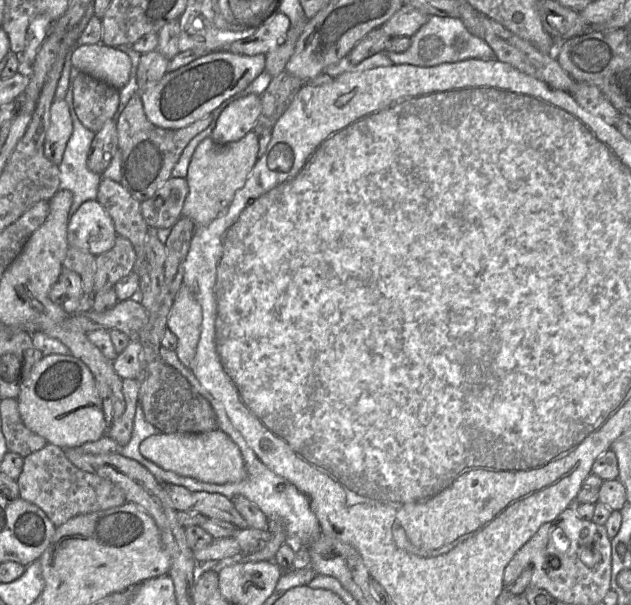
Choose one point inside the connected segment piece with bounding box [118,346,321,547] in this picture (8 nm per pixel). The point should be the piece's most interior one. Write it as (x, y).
(278, 499)

